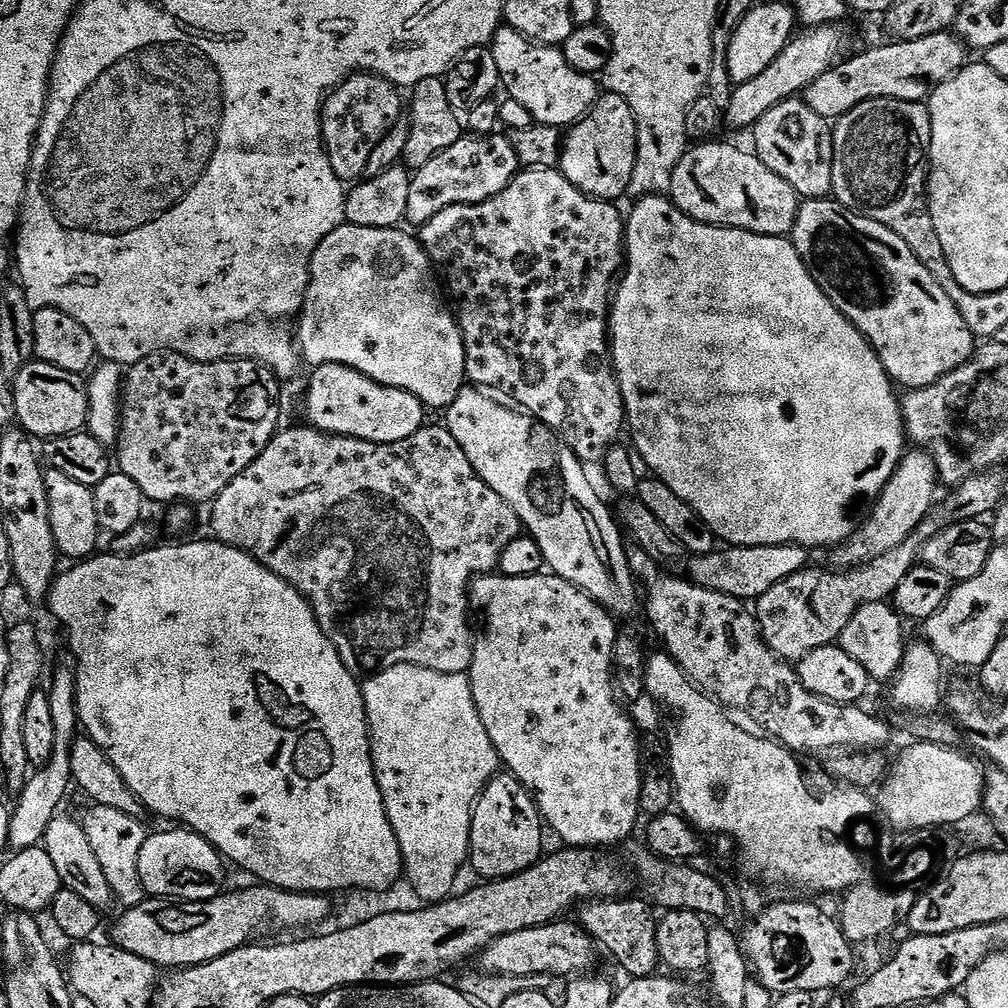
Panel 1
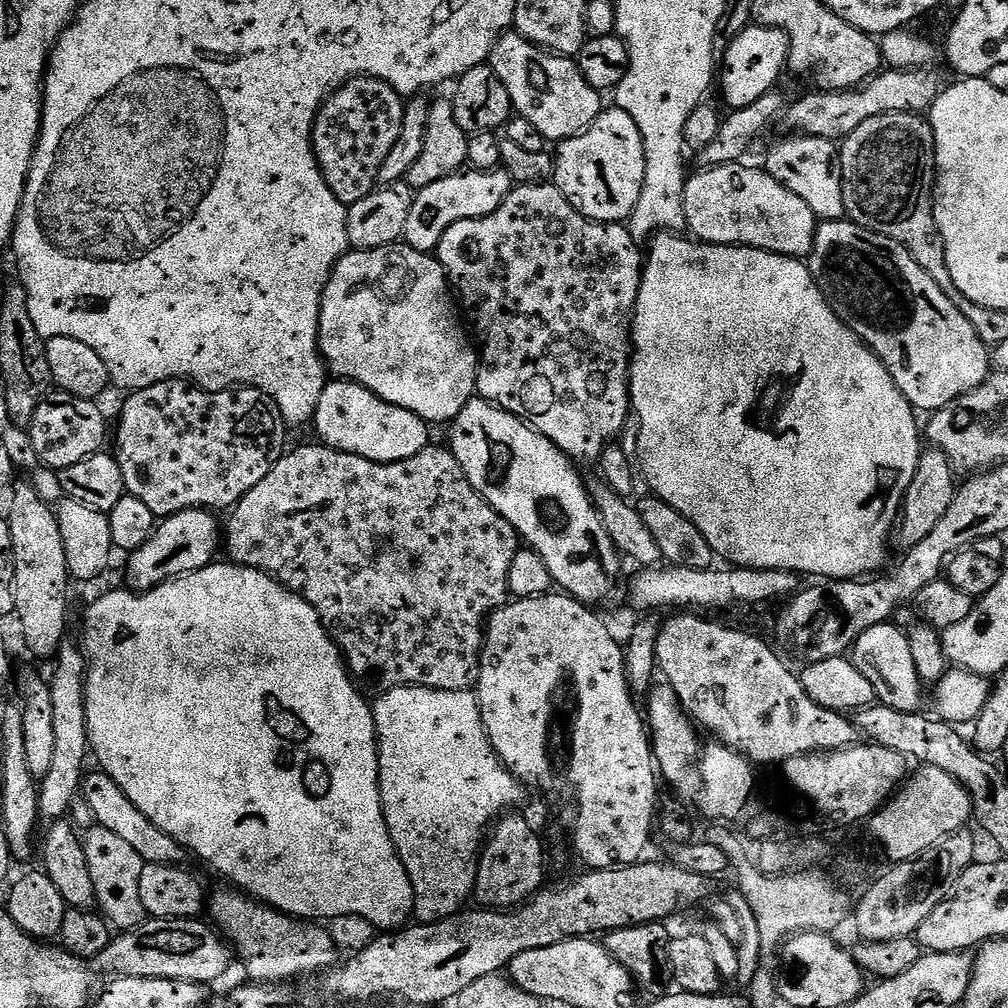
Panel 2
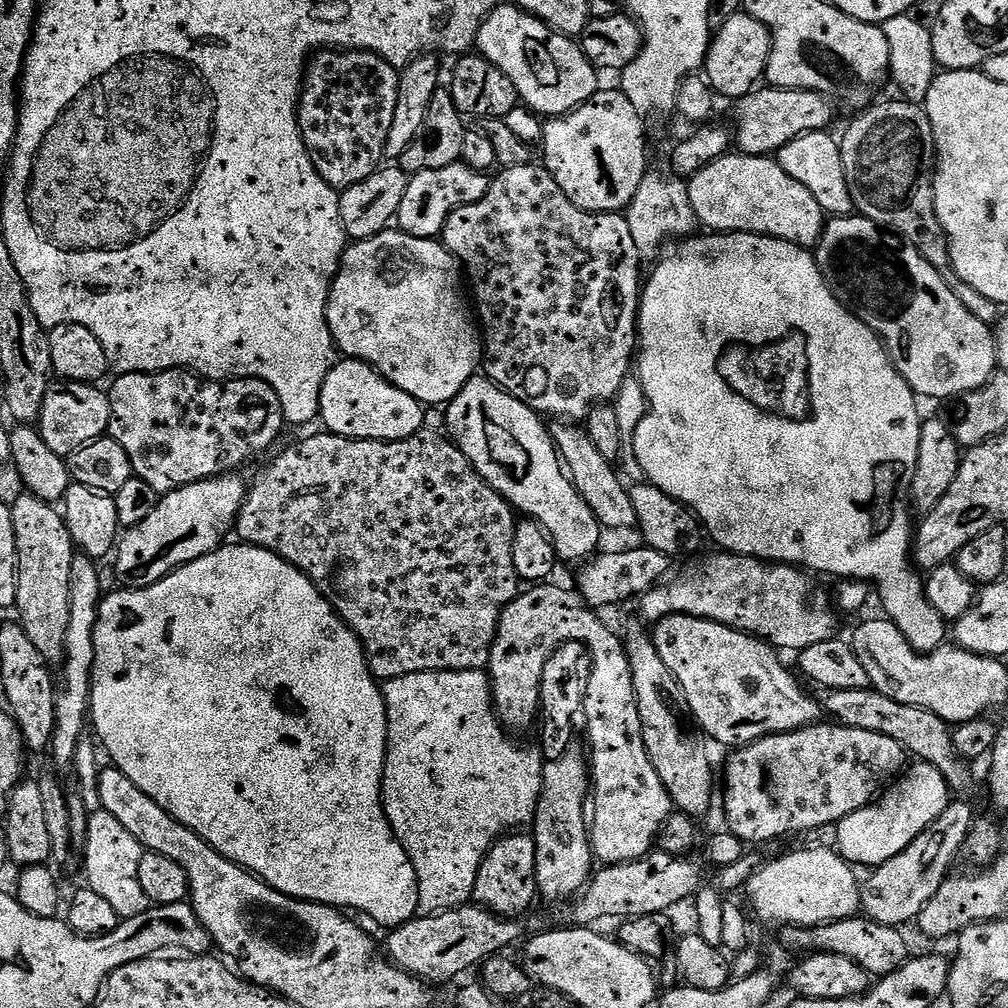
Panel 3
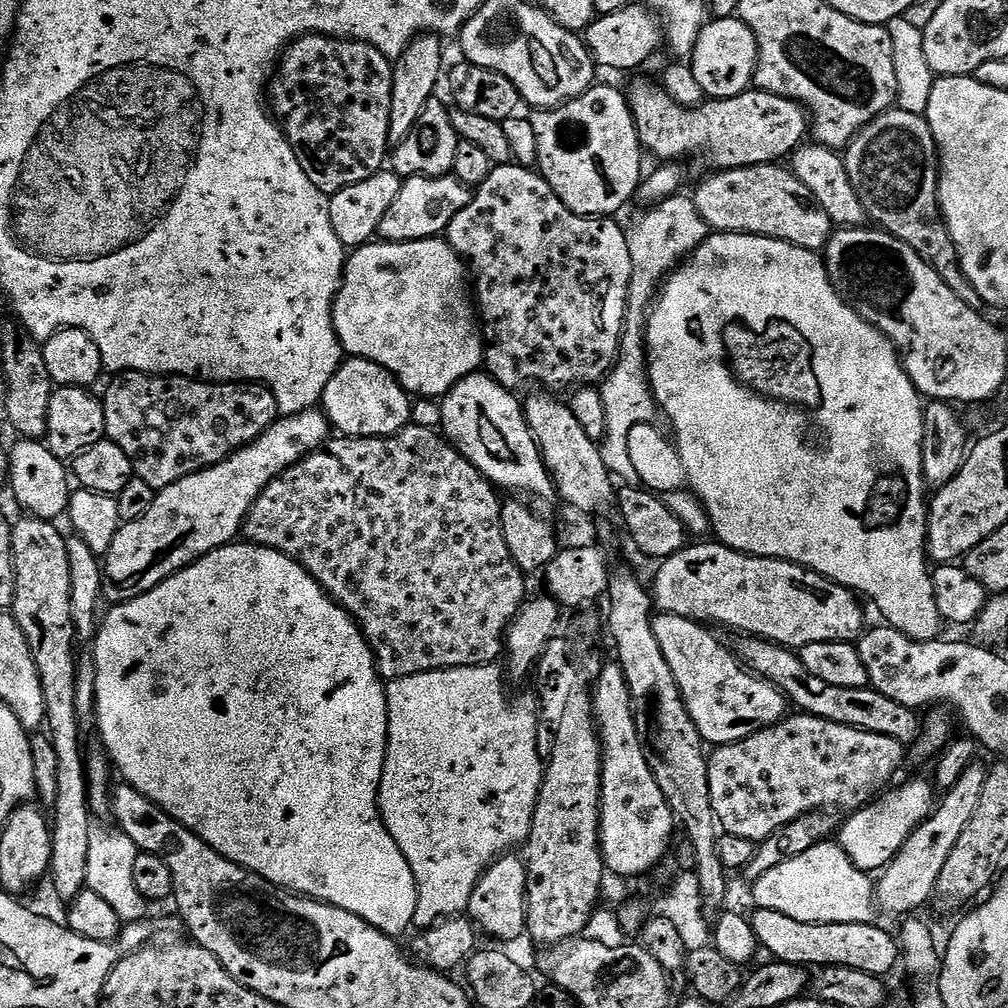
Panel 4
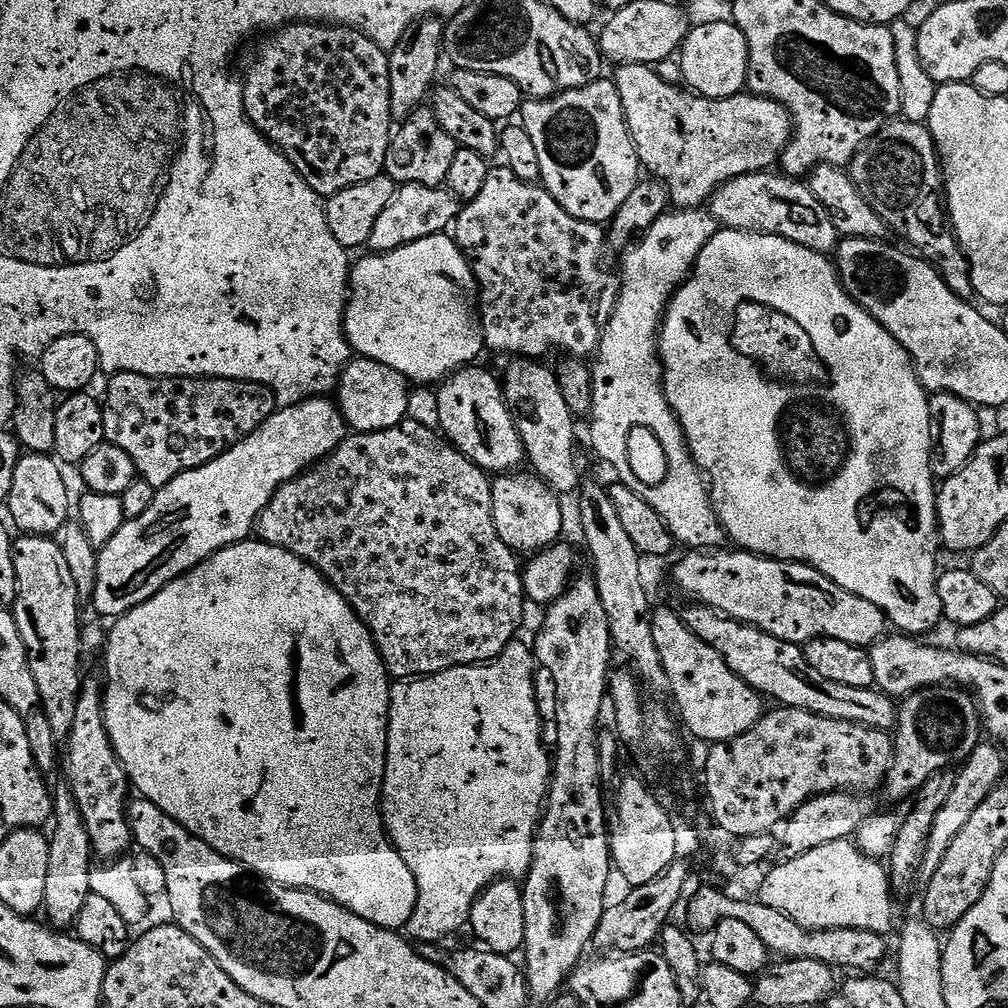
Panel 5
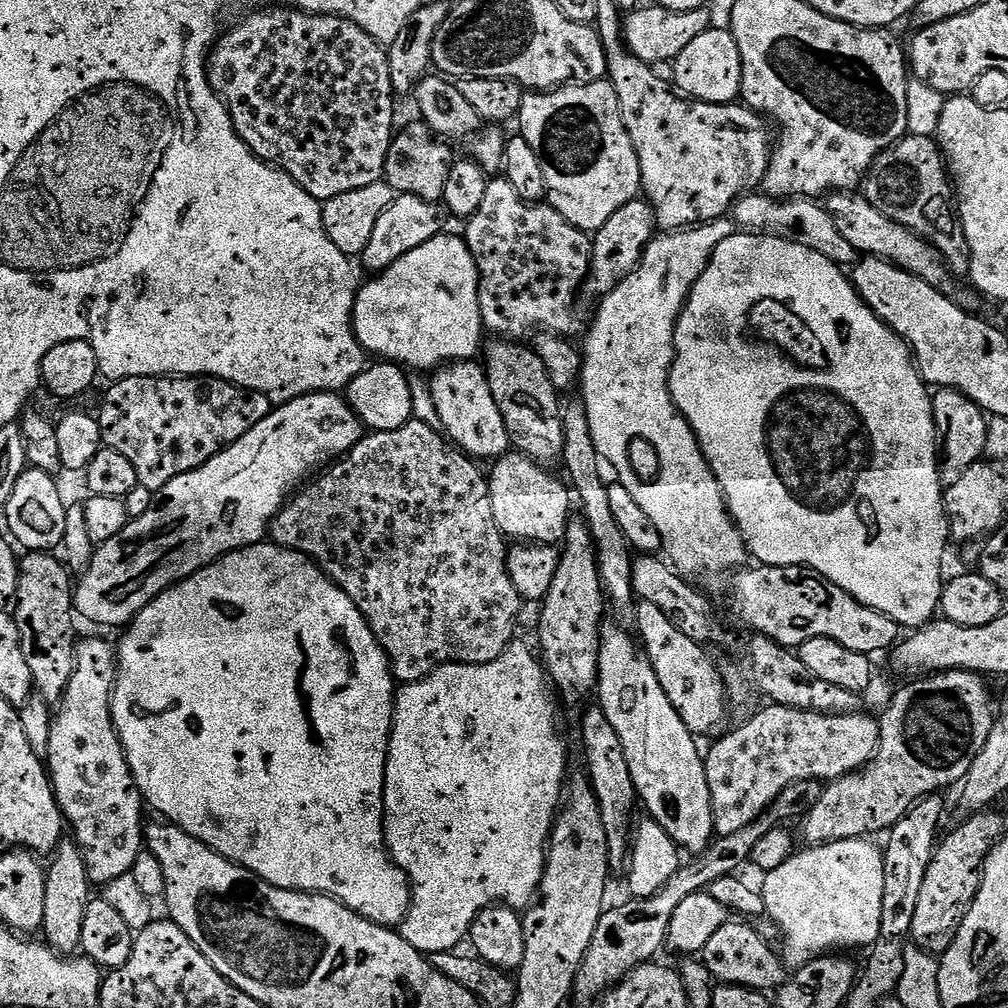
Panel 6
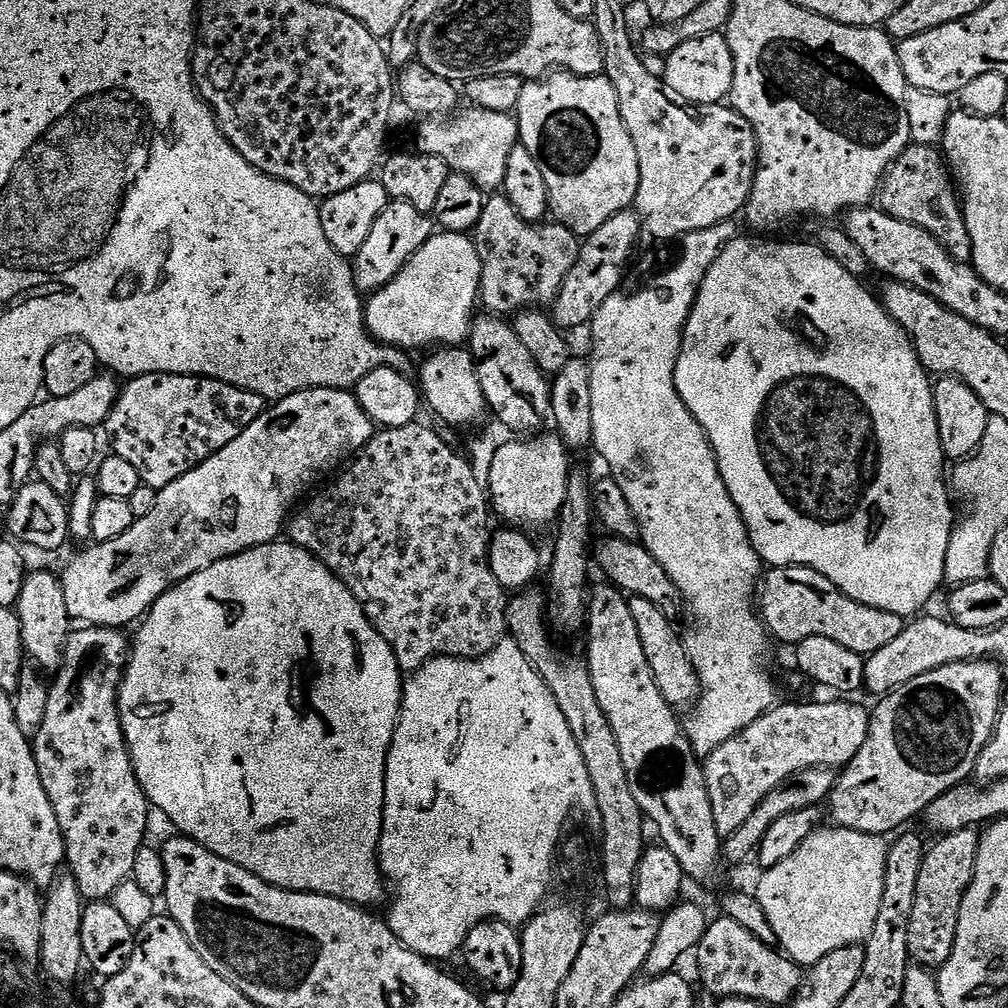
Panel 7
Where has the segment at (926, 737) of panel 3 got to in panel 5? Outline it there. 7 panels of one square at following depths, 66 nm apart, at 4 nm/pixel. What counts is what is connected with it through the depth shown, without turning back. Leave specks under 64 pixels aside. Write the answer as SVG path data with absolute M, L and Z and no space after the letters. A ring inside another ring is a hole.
M688 602L684 609L679 609L678 615L690 634L698 634L702 642L714 646L714 650L722 654L726 666L730 666L738 678L745 680L761 696L773 696L777 705L877 728L879 732L891 733L895 729L898 704L893 697L875 687L842 686L838 682L830 682L830 678L822 678L822 674L806 662L801 645L774 638L774 634L766 634L766 630L738 622L705 604Z

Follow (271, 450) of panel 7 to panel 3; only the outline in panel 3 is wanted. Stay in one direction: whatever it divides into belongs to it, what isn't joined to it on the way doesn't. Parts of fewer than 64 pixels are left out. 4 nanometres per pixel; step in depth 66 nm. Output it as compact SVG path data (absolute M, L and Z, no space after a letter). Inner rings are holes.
M240 474L199 480L197 484L187 484L177 492L167 493L141 524L123 533L114 552L116 576L124 583L121 585L148 588L168 576L175 568L181 568L221 547L233 531L245 495L246 480L244 484Z

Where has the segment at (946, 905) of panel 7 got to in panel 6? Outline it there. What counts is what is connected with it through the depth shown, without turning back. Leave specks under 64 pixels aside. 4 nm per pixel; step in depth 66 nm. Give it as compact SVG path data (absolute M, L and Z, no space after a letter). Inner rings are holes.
M996 810L974 812L964 819L968 820L962 821L948 837L945 835L937 843L930 858L930 866L926 870L926 878L922 881L910 938L924 952L943 954L950 950L956 932L962 926L980 889L986 858L994 845L1006 834L1004 820Z

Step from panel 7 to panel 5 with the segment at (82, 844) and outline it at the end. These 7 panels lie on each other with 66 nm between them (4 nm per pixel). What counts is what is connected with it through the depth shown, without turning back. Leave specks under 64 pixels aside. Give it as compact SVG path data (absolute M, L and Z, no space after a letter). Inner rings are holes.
M96 680L83 681L78 708L74 710L74 726L70 726L70 734L66 741L66 764L68 760L68 776L66 783L72 788L74 798L78 802L78 810L82 814L82 822L86 822L86 834L90 836L92 851L101 861L119 860L129 847L133 847L132 828L128 825L128 806L130 803L130 781L124 773L122 762L116 756L114 746L110 742L110 734L104 725L104 688Z

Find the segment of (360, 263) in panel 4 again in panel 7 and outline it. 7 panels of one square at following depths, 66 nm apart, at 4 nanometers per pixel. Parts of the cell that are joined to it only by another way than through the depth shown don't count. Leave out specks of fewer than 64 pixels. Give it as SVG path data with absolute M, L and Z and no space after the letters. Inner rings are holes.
M437 231L402 266L402 270L391 282L367 297L364 305L364 321L368 324L368 333L381 344L390 348L413 350L433 346L460 346L468 339L472 331L472 322L477 315L480 300L480 259L475 239L471 235Z

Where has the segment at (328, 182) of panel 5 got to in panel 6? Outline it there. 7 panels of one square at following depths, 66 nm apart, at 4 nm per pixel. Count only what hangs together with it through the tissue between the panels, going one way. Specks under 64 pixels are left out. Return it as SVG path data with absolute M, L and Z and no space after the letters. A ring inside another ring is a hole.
M265 6L247 13L245 20L240 20L228 33L221 35L212 45L208 54L208 81L228 107L230 118L234 122L234 130L250 146L250 150L259 160L282 169L302 190L306 190L315 200L321 202L334 198L338 194L346 194L349 190L362 190L362 186L374 186L374 182L384 179L386 154L392 145L394 127L392 128L392 100L394 93L390 82L390 66L388 53L366 30L362 30L354 22L341 16L322 16L318 12L302 12L299 8L271 8Z

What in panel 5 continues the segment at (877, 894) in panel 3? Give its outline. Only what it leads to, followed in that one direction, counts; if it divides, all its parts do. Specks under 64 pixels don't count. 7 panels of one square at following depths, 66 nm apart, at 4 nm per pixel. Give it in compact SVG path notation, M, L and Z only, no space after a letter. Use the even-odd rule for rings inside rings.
M981 742L975 750L968 755L967 760L959 765L956 772L954 790L950 793L950 799L946 801L946 806L938 810L938 818L934 822L934 830L930 834L930 841L927 843L926 854L923 856L923 866L920 868L920 876L928 879L933 876L938 865L945 857L946 851L950 848L950 843L954 840L958 830L966 826L967 820L974 815L974 810L986 802L986 794L990 794L995 788L1001 787L1004 776L1004 760L1000 757L1001 749L992 742Z

